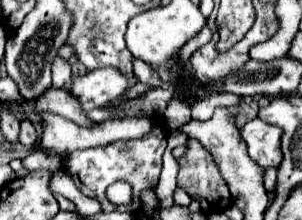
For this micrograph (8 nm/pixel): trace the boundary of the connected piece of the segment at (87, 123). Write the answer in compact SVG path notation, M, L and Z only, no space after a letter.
M50 87L40 95L40 99L34 99L34 105L40 113L56 113L70 121L74 121L80 127L94 127L96 123L86 117L84 111L80 111L80 105L76 105L76 99L64 91L64 87Z

